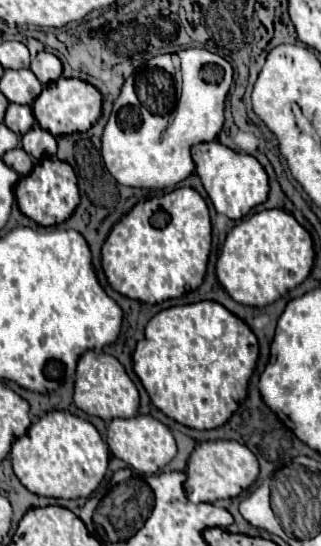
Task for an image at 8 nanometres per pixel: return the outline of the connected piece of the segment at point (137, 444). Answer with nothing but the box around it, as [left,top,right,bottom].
[105,415,177,475]

